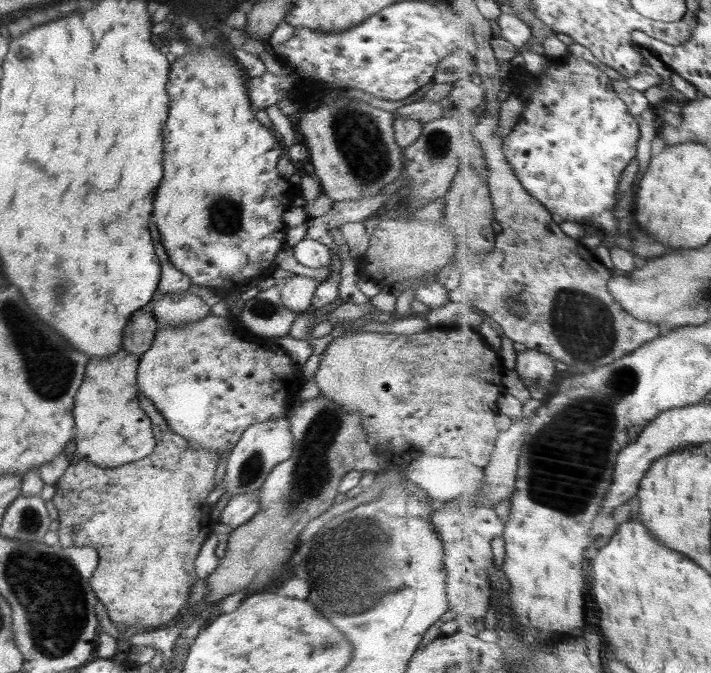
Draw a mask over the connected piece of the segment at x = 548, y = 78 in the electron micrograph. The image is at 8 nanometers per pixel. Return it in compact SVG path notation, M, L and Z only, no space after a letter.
M570 53L552 60L539 75L531 73L526 66L518 69L517 87L531 90L524 118L521 118L514 132L504 138L505 154L515 168L517 178L534 198L538 198L552 214L559 215L566 222L593 224L605 232L612 232L614 236L624 236L627 232L634 236L632 232L636 228L632 226L636 222L631 219L626 223L626 219L616 218L614 210L621 196L618 189L624 170L637 158L642 130L630 105L618 94L614 80L596 64Z

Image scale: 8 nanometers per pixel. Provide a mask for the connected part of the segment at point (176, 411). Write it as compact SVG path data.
M209 313L202 320L158 327L151 347L139 357L137 388L152 400L172 432L194 448L213 450L222 457L251 424L287 417L291 394L296 397L305 380L301 371L278 343L254 337L246 329L239 331L226 317Z

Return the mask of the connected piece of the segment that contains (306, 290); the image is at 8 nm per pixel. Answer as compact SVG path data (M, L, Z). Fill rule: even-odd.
M292 274L280 289L282 304L294 312L303 312L312 304L317 286L315 278Z

